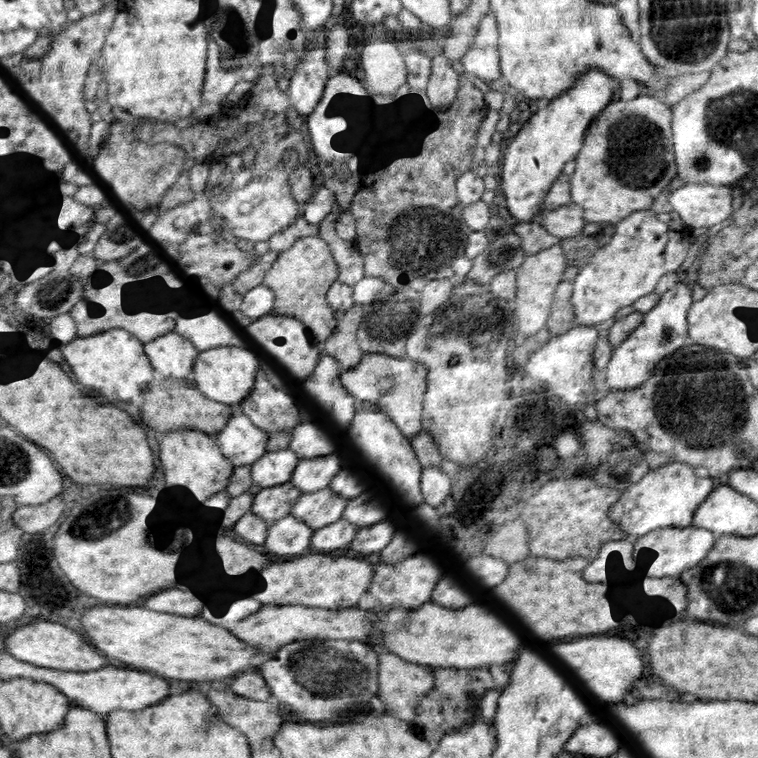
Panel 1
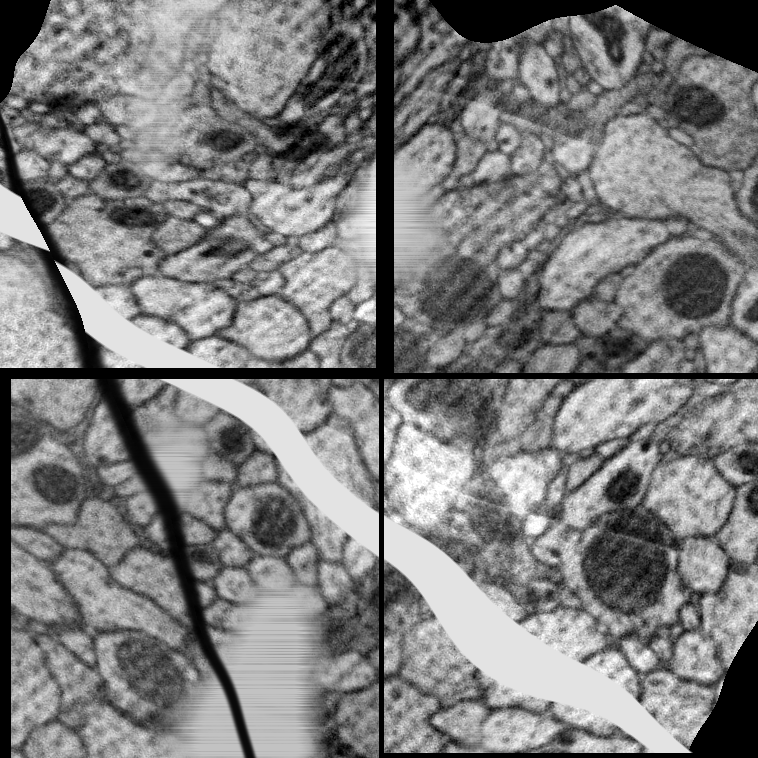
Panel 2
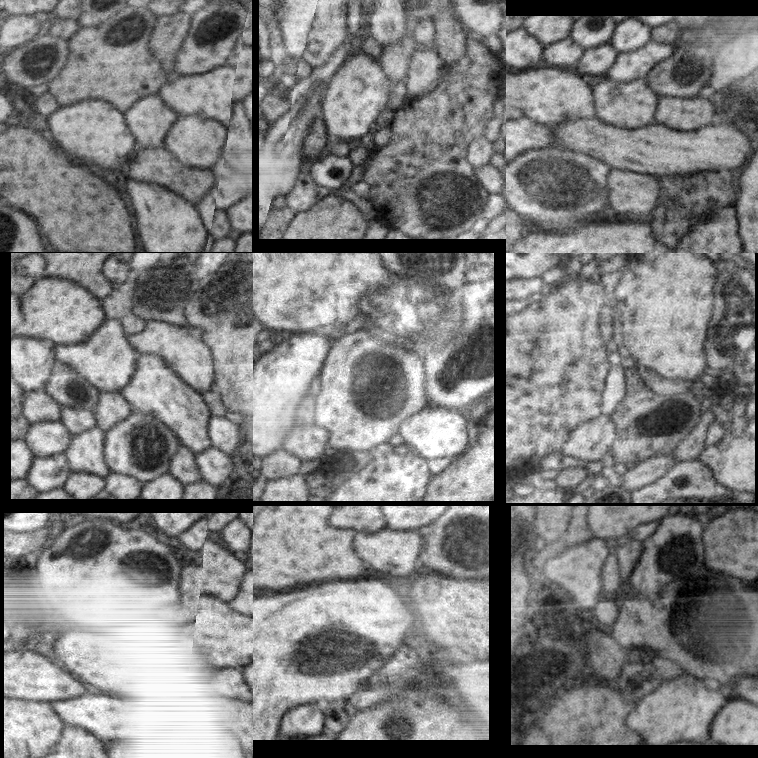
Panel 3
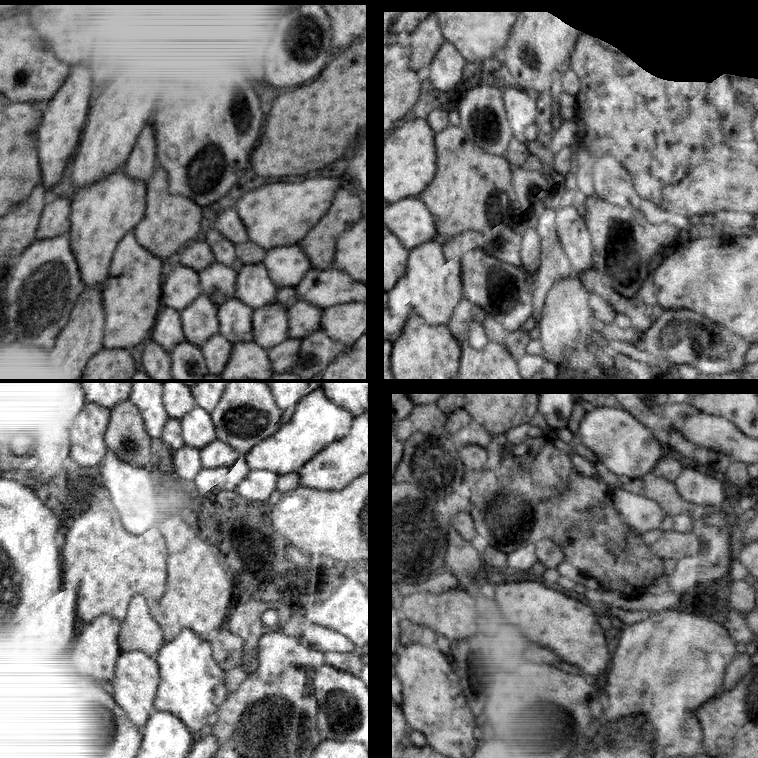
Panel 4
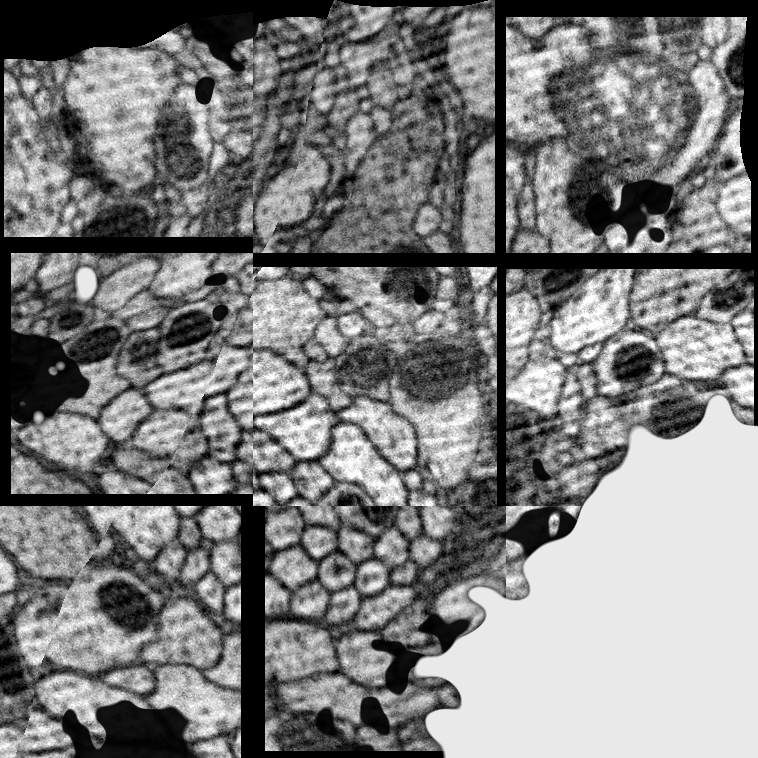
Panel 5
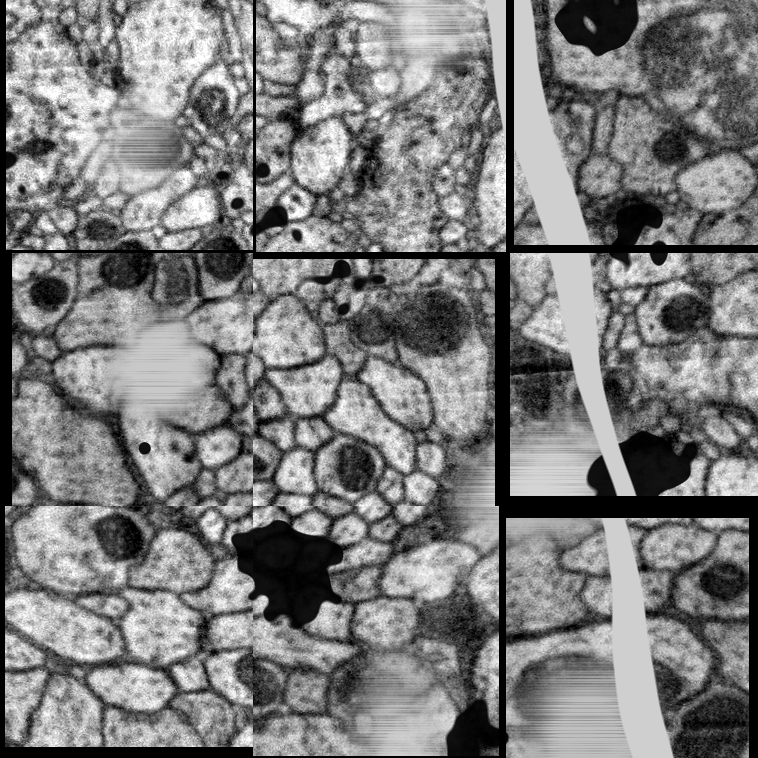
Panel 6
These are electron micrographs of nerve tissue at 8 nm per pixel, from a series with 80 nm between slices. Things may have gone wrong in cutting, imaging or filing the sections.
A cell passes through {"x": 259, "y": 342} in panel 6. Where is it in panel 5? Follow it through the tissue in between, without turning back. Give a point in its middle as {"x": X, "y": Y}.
{"x": 267, "y": 383}

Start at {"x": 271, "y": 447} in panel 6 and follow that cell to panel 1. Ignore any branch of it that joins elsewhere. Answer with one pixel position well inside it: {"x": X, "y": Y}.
{"x": 312, "y": 439}

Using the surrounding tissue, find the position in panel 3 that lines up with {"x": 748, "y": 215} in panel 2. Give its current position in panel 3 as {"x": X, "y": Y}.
{"x": 398, "y": 281}

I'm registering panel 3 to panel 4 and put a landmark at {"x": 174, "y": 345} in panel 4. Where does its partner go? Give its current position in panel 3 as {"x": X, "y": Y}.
{"x": 576, "y": 43}

